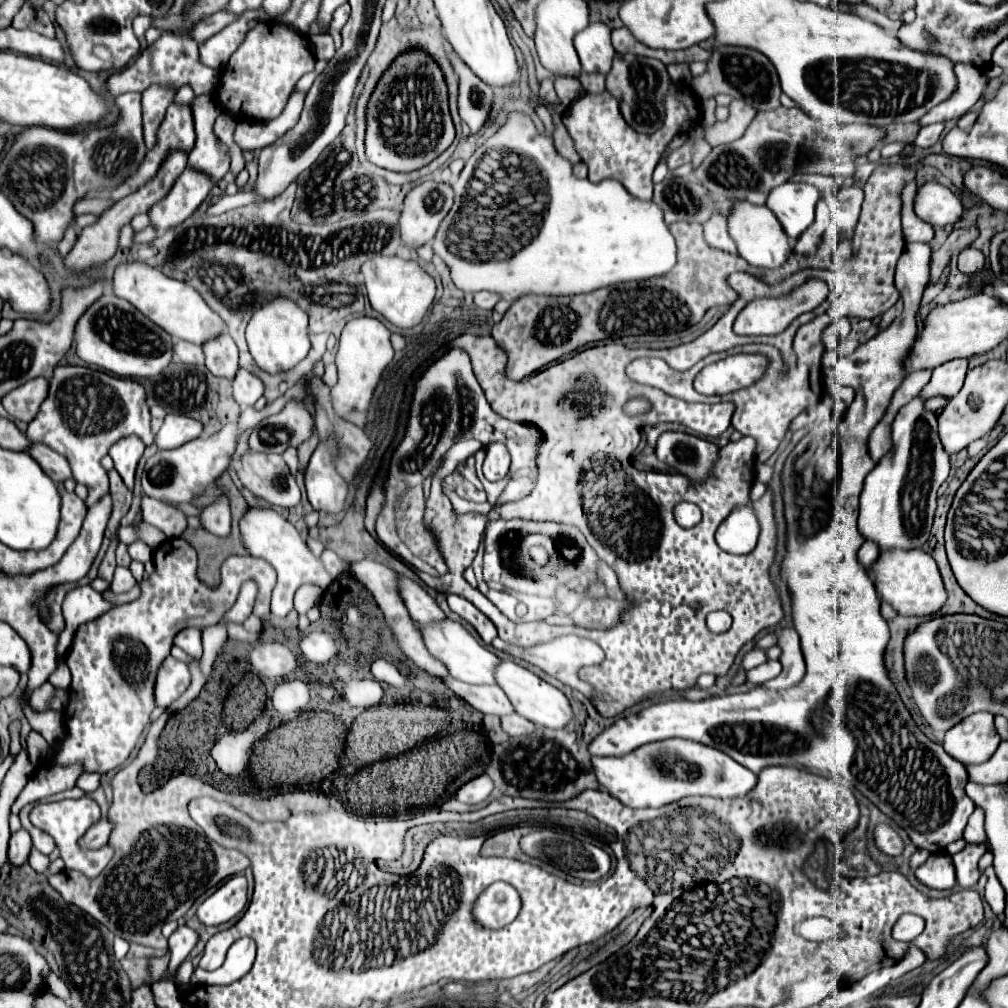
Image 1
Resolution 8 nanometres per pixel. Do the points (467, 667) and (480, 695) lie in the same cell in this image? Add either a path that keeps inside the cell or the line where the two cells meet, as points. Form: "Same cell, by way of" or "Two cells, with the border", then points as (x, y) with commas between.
Two cells, with the border (449, 675), (468, 684), (490, 686), (497, 685)

